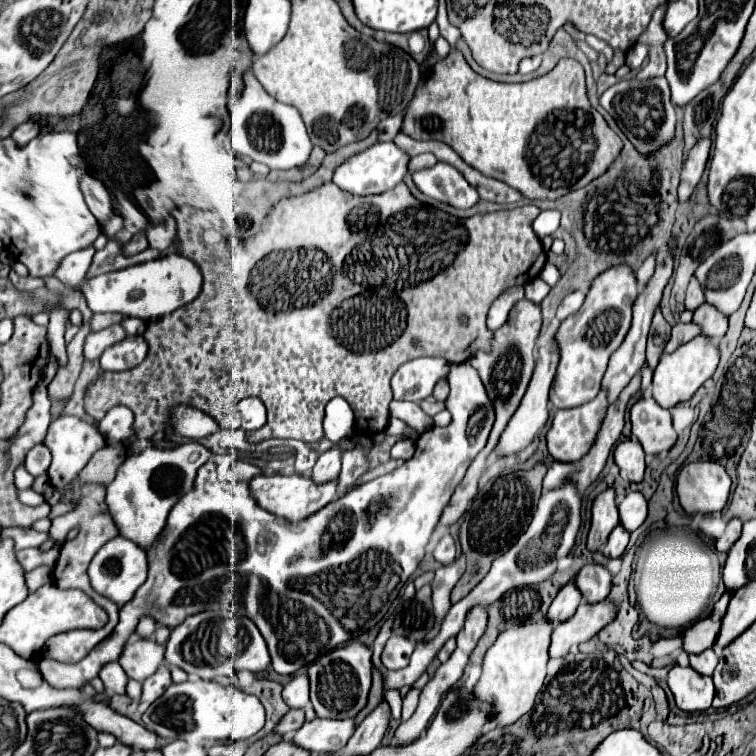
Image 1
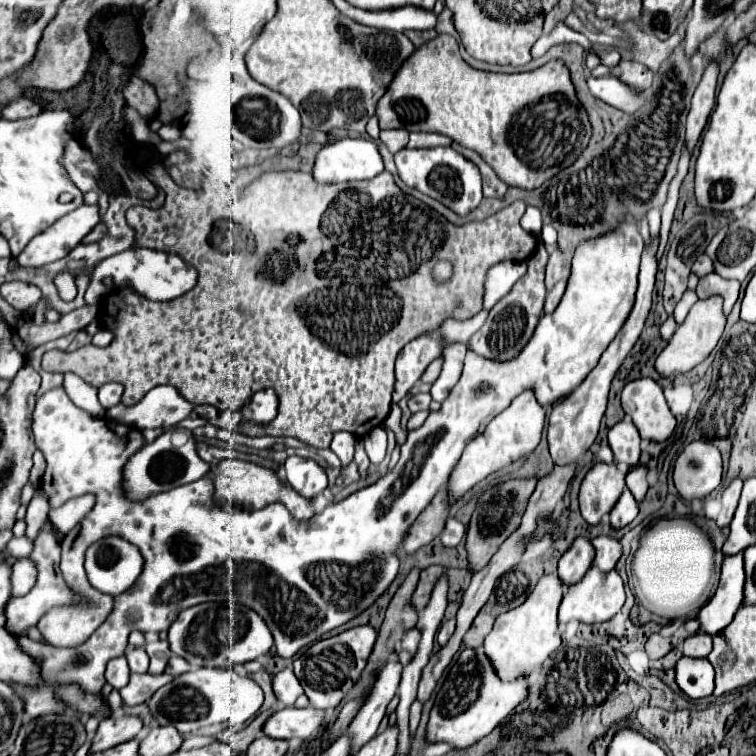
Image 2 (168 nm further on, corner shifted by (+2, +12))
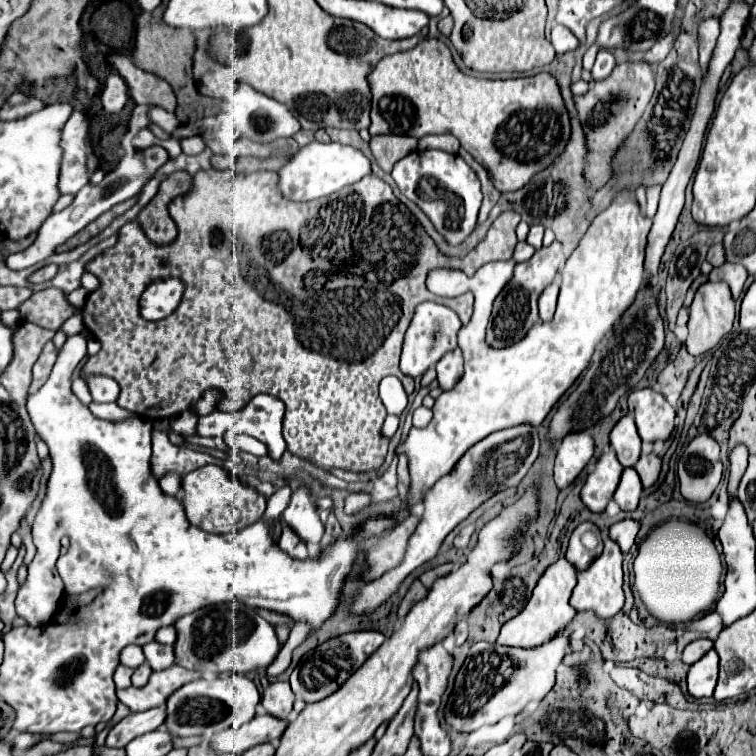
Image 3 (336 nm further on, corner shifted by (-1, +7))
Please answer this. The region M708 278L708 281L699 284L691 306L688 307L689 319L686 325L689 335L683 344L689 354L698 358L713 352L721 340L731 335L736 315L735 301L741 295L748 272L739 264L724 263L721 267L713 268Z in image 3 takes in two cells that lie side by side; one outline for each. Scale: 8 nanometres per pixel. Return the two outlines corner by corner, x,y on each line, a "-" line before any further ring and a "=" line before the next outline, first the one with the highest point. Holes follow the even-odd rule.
724,263
721,267
713,268
708,278
708,281
724,282
729,287
733,299
736,300
741,295
748,272
739,264
=
706,281
699,284
696,292
691,306
688,307
689,319
686,325
689,335
683,346
689,354
701,358
707,352
713,352
721,340
731,335
736,315
736,300
733,299
729,287
724,282

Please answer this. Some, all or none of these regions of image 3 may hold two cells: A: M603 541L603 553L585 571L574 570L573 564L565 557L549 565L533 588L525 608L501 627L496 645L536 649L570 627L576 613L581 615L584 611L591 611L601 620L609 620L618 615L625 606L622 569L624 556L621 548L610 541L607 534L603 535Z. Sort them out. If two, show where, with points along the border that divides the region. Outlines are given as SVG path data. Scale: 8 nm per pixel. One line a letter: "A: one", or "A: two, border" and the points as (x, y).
A: two, border (578, 572), (568, 601), (576, 612)

